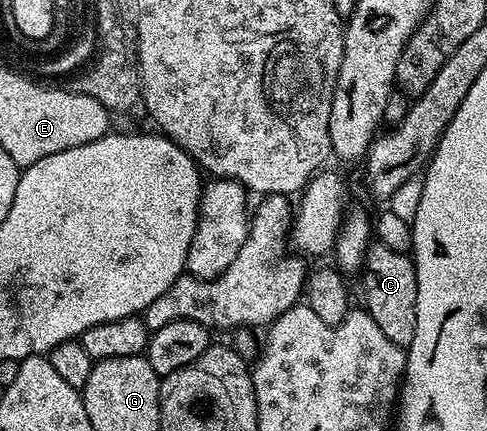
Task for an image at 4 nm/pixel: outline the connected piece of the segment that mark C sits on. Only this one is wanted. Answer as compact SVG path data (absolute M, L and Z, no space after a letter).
M379 242L368 245L368 252L364 256L364 304L363 307L378 322L382 334L390 338L402 349L414 342L414 334L418 326L416 303L418 302L418 278L413 257L407 252L390 250L390 246Z

